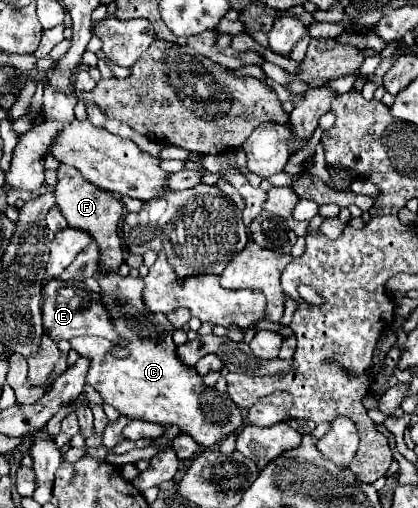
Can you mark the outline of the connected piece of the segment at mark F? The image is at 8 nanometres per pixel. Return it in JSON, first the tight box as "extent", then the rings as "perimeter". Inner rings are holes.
{"extent":[55,164,123,270],"perimeter":[[[61,164],[57,168],[57,184],[55,184],[55,198],[57,206],[65,214],[67,222],[71,228],[81,228],[91,232],[95,242],[101,248],[101,268],[103,270],[117,270],[123,262],[123,250],[121,250],[121,240],[119,240],[119,220],[123,216],[123,202],[117,200],[113,194],[85,182],[73,166]]]}

